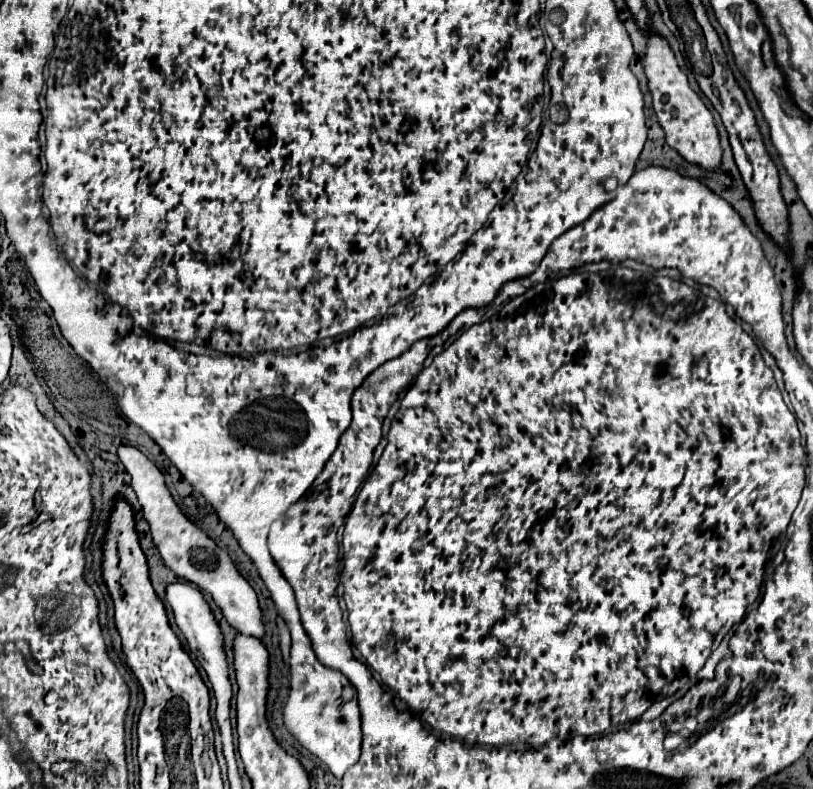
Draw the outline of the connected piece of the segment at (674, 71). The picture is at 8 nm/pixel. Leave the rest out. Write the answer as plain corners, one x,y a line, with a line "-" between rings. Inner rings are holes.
658,32
648,34
648,46
642,62
644,74
648,78
648,90
654,102
654,112
658,116
660,126
666,132
666,142
672,148
676,148
684,160
698,164
706,170
716,170
720,166
722,148
718,140
718,130
714,126
714,116
700,100
700,96
690,88
686,74
678,68
674,52
662,34

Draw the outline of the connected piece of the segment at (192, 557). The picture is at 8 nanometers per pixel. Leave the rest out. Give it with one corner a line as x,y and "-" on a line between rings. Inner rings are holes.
120,444
118,446
118,458
124,464
126,472
132,476
132,488
142,504
144,518
150,524
150,534
152,540
164,560
164,564
176,572
176,576
196,584
200,590
206,590
216,606
222,610
224,618
228,624
234,624
240,632
252,634
256,638
262,638
264,628
262,628
262,618
260,618
260,606
258,606
258,596
252,590
252,586
240,576
236,570
234,562
226,554
226,550
218,548
212,538
208,538
198,526
194,526
178,508
174,502
170,490
164,484
162,472
134,446

